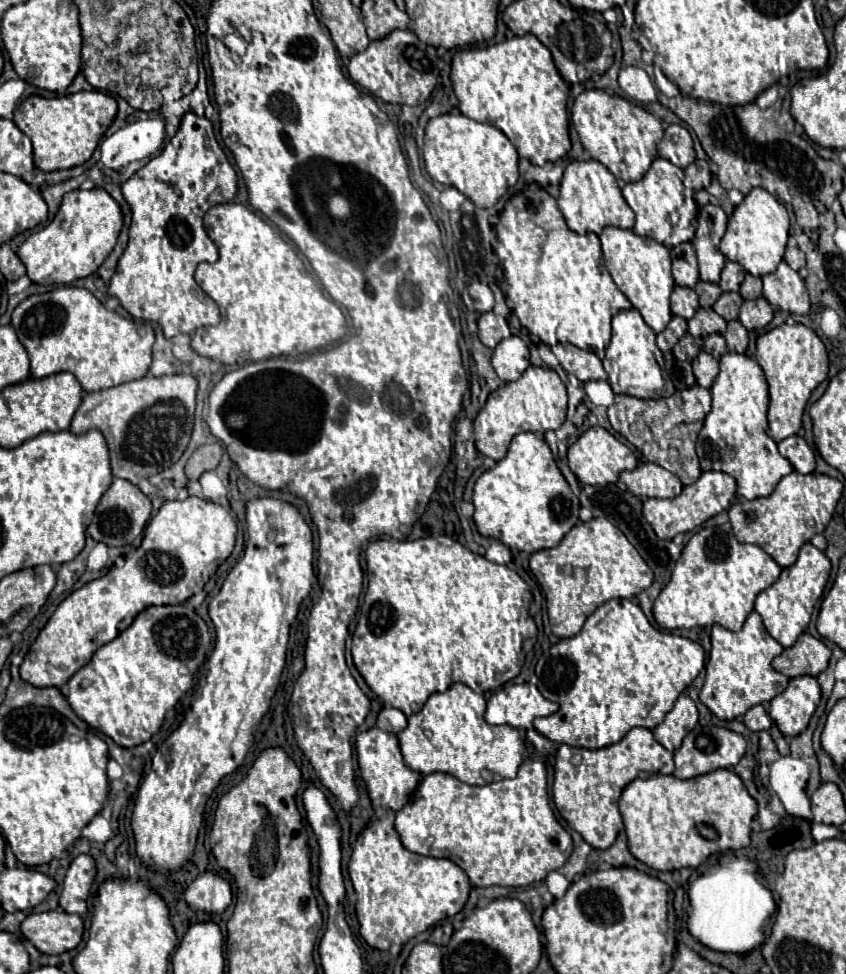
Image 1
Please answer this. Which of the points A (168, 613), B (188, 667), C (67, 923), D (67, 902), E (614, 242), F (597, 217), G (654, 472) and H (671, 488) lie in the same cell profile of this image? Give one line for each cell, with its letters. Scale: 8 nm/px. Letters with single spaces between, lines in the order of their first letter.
A B
C
D
E
F
G H

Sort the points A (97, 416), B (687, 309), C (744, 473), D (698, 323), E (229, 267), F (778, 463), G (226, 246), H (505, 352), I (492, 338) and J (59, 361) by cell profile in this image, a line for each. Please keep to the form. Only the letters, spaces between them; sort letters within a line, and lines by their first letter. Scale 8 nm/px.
A
B
C F
D
E G
H
I
J

